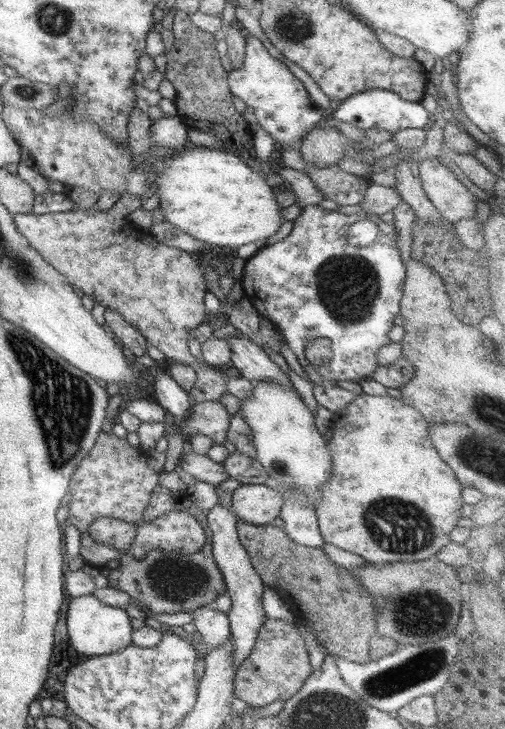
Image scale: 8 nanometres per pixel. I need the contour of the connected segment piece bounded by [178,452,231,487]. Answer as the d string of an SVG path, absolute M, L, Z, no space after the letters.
M194 452L183 453L178 471L192 475L196 481L213 484L215 487L231 478L223 464L213 462L207 455L201 456Z

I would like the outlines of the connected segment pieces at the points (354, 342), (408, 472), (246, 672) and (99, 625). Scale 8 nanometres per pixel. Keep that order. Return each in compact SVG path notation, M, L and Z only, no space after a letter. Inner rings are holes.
M320 205L302 207L301 214L294 220L292 232L290 235L282 240L282 242L276 242L273 244L266 244L260 248L256 253L248 254L248 259L245 260L243 273L241 275L241 284L243 288L243 294L246 298L250 299L252 306L256 308L256 311L261 317L266 317L275 328L284 334L284 340L288 343L288 346L292 349L292 352L296 354L298 361L306 372L306 380L311 380L315 384L325 384L331 380L351 380L352 382L360 382L360 380L372 379L376 368L380 366L378 363L378 358L376 353L382 346L390 343L390 338L388 337L388 332L392 326L394 326L394 316L398 316L401 310L401 298L403 297L403 282L406 278L406 265L402 263L402 258L400 257L401 253L397 248L396 233L397 228L393 223L387 223L384 220L380 219L378 215L372 213L368 214L344 214L340 211L328 211L320 207ZM354 224L376 224L378 226L378 233L372 244L368 246L354 246L348 242L348 230L354 226ZM316 338L327 338L332 342L332 359L328 362L324 362L320 366L314 366L312 362L308 361L306 358L306 346L310 342L314 342Z
M362 393L354 397L344 415L335 414L334 422L336 427L328 440L333 472L331 480L318 488L320 498L315 512L325 542L376 565L434 557L451 541L450 532L457 527L465 503L462 484L434 449L424 415L388 394Z
M266 618L258 628L254 647L234 674L235 697L247 702L251 708L266 707L276 700L285 701L293 697L314 670L306 648L306 640L296 627L296 622Z
M93 594L70 599L66 626L69 642L80 654L104 656L118 652L133 643L132 623L126 610L108 606Z

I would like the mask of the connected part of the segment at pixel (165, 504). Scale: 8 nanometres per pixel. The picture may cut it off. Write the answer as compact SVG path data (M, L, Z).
M158 485L152 494L148 507L144 510L143 518L150 522L168 512L188 513L204 522L207 512L203 512L190 497L186 490L171 492Z

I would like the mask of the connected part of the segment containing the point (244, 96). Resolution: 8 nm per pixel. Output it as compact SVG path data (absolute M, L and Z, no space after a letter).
M246 34L246 38L244 64L229 72L230 93L254 108L259 126L272 136L278 148L296 149L302 138L324 121L325 109L312 102L304 84L270 54L261 40L252 34Z

